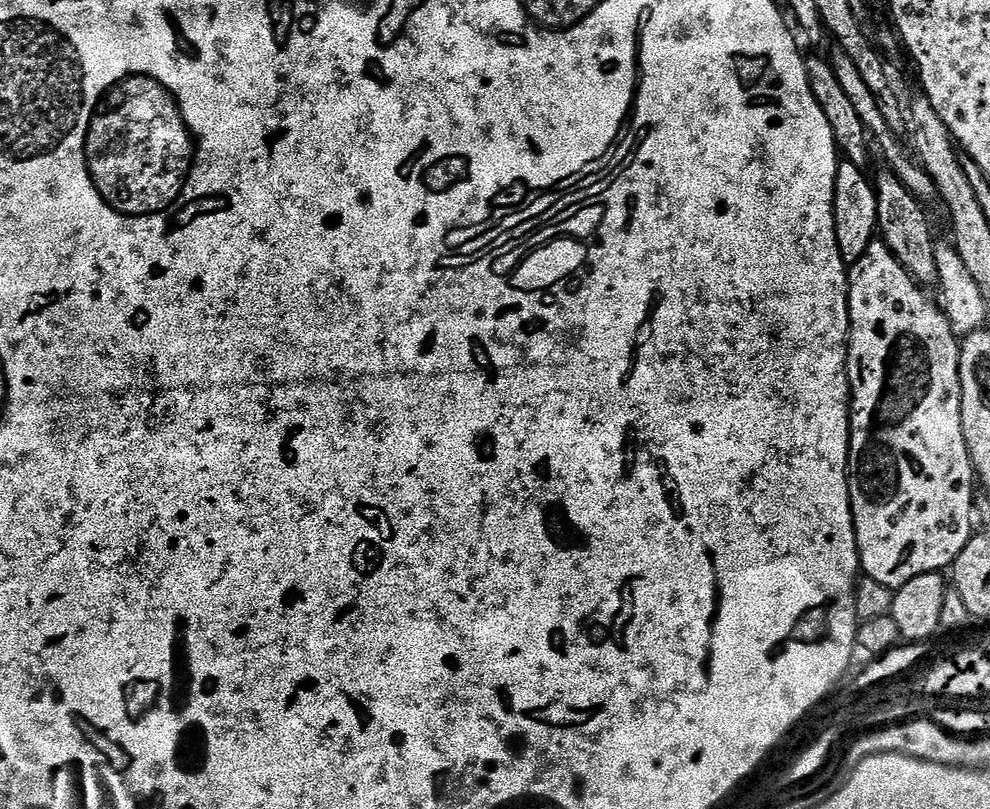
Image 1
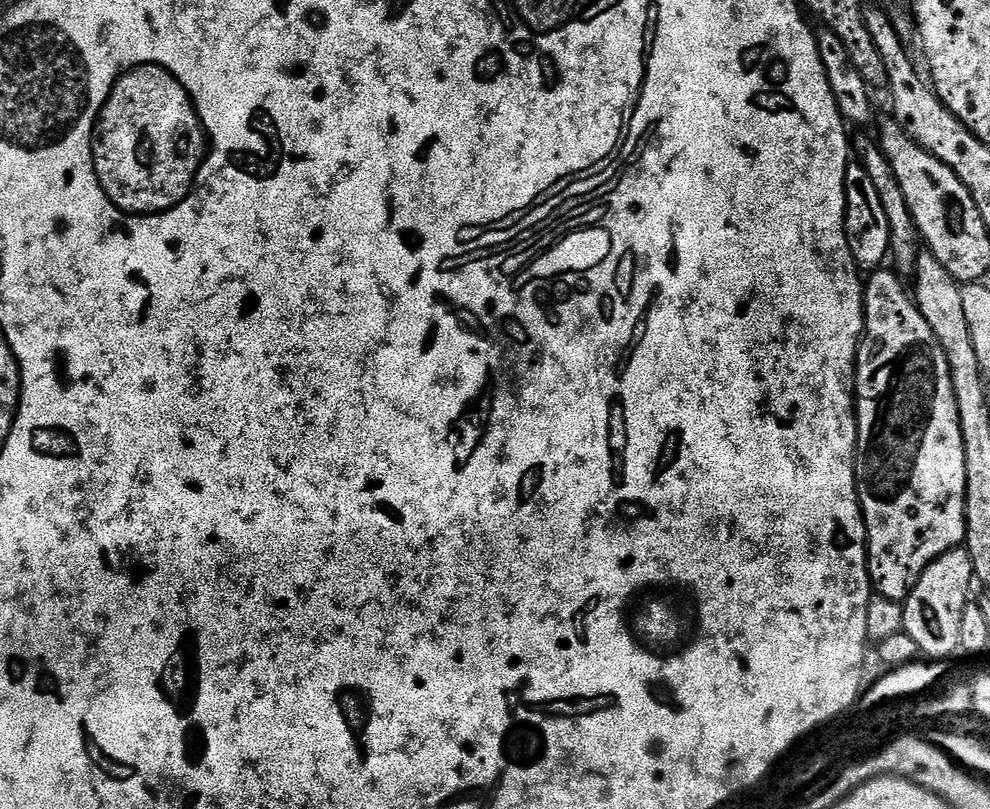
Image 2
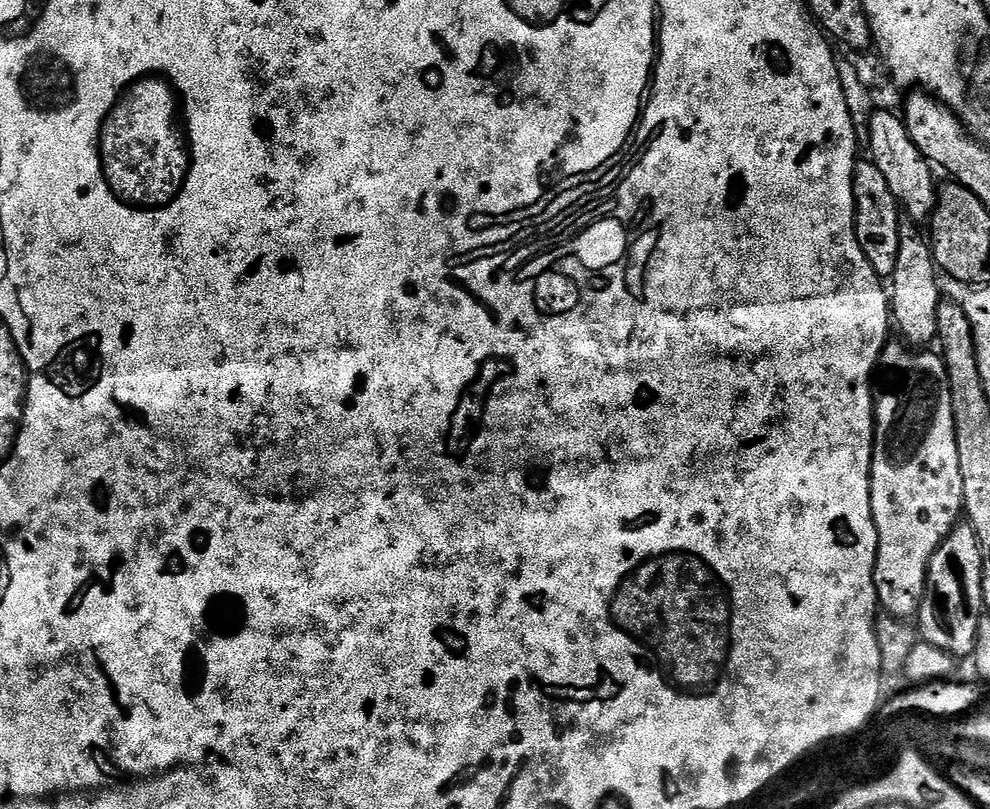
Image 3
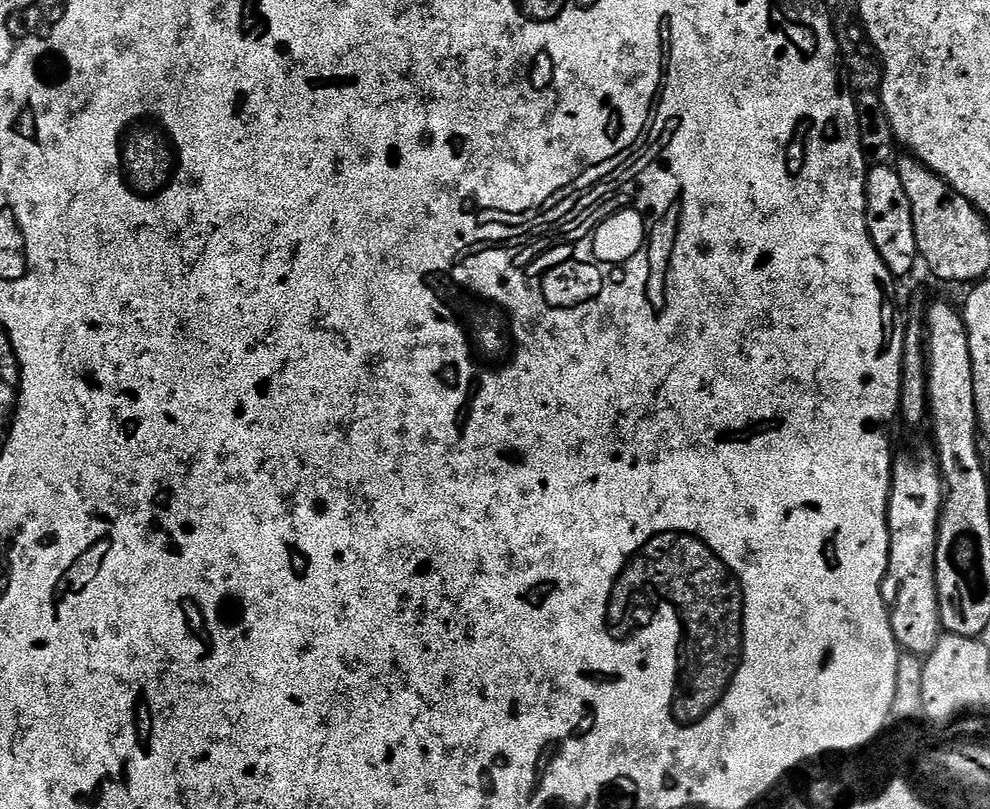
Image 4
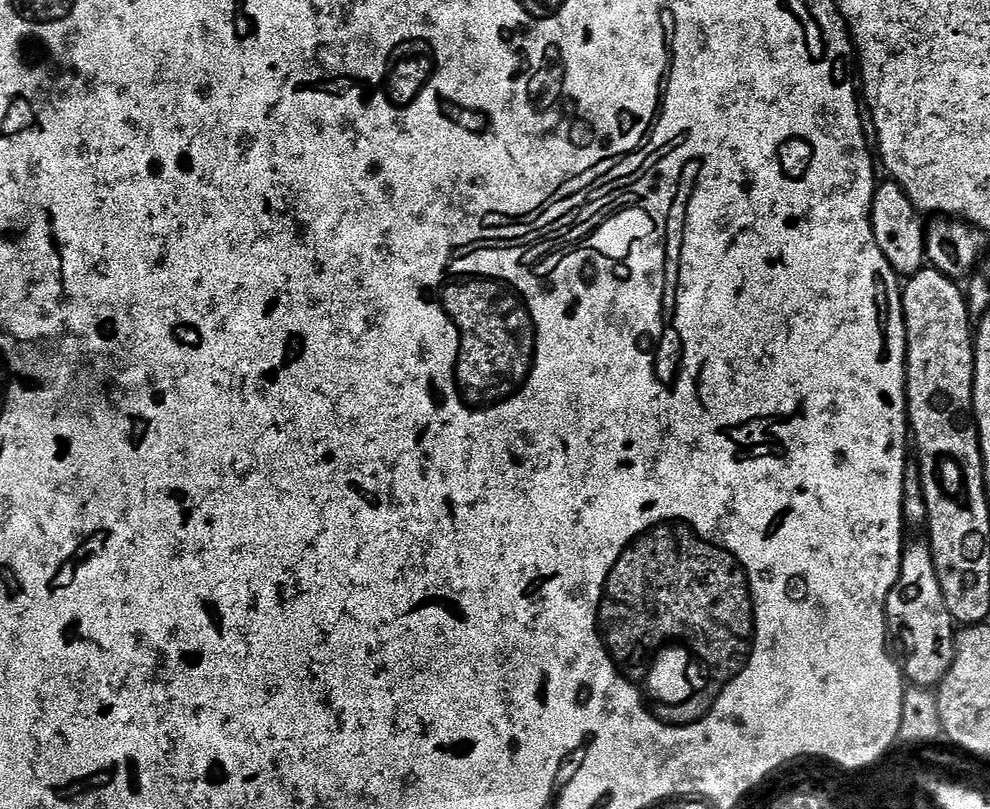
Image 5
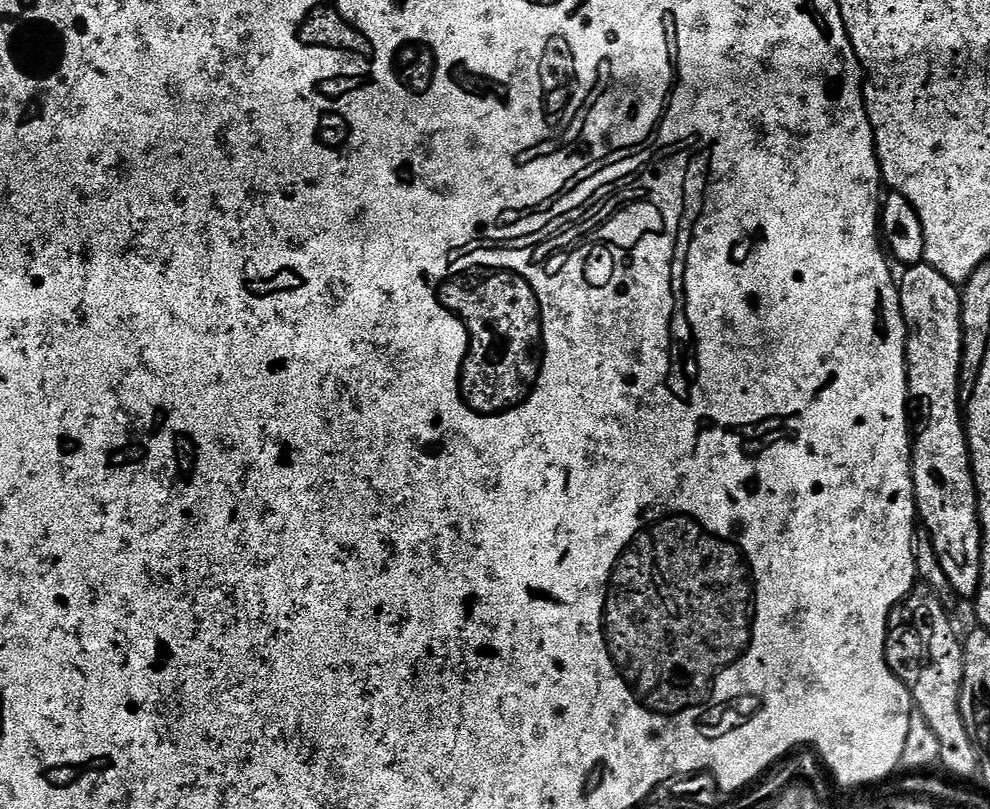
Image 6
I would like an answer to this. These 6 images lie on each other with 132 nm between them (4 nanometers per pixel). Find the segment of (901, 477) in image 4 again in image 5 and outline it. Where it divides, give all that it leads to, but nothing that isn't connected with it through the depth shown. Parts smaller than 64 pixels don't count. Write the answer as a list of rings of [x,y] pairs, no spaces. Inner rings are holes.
[[[916,540],[905,547],[898,582],[894,582],[888,595],[886,615],[889,625],[900,631],[900,640],[908,651],[902,659],[903,675],[917,688],[935,689],[944,681],[954,662],[957,629],[942,598],[931,543]]]

